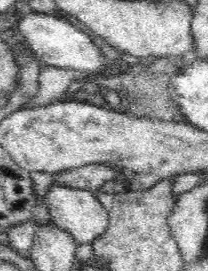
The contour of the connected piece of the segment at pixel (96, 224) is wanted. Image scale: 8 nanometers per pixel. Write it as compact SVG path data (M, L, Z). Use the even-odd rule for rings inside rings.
M54 183L44 198L48 206L52 223L67 231L78 244L92 243L101 238L108 227L108 212L95 198L95 191L61 186Z

